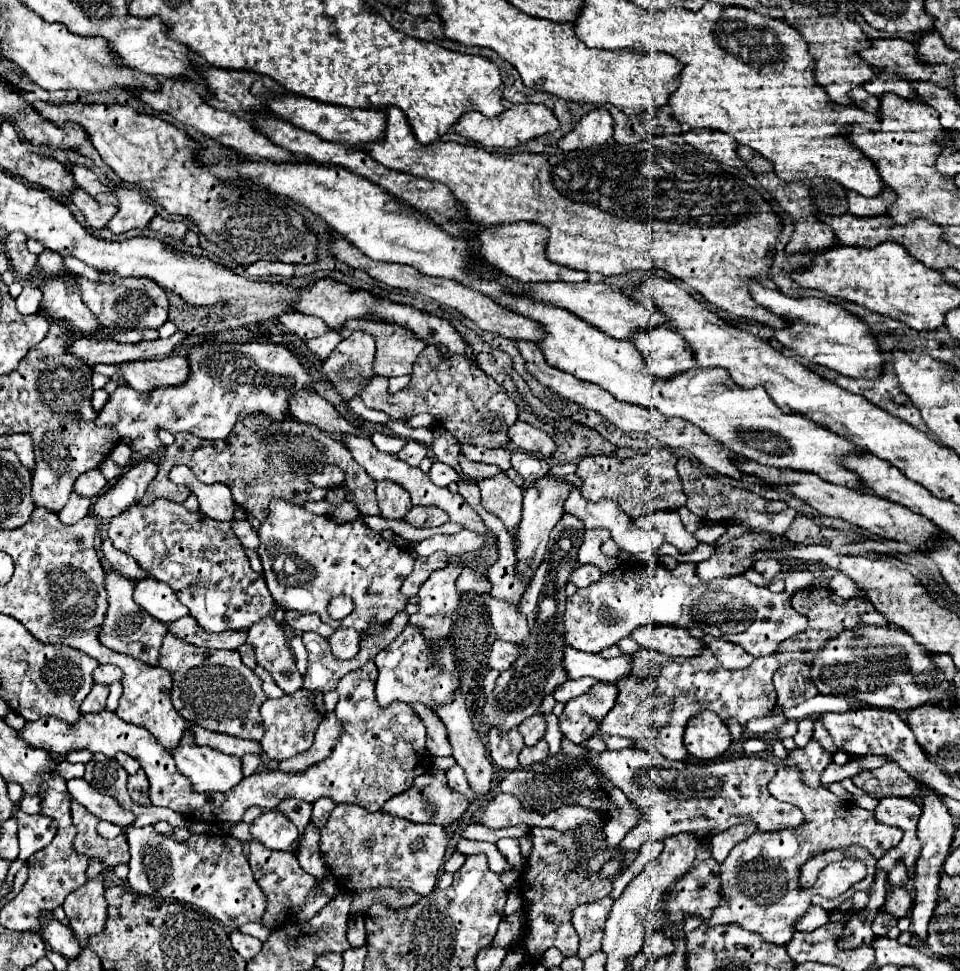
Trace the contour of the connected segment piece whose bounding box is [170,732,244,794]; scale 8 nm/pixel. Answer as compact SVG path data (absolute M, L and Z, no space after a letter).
M188 732L184 734L180 748L176 748L176 752L170 752L170 754L176 760L176 768L180 770L180 774L184 774L192 782L194 792L204 792L204 794L208 794L208 792L230 792L244 778L240 758L220 754L208 746L196 746L192 736L188 736Z

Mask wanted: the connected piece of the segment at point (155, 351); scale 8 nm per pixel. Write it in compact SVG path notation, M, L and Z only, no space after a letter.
M176 332L168 340L140 342L140 344L120 344L110 338L80 338L68 346L68 354L72 354L74 358L82 360L88 366L94 366L98 362L122 364L148 358L166 358L186 338L188 336L184 332Z

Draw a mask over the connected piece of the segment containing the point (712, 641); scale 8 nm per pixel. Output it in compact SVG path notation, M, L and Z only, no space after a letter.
M708 638L706 646L710 646L710 650L718 658L718 662L724 668L728 668L728 670L746 668L754 660L754 656L748 654L748 652L744 652L740 646L732 644L732 642L726 642L726 640L720 640L720 638Z

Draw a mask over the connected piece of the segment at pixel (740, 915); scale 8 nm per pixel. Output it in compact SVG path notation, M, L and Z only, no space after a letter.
M780 766L768 784L768 790L778 800L796 804L804 812L804 824L794 830L780 832L756 830L750 838L738 842L728 854L728 860L720 864L720 904L712 910L710 918L702 920L710 928L720 924L738 924L740 928L758 932L766 942L788 944L796 932L796 922L812 906L810 900L814 896L810 888L802 888L798 882L802 864L820 852L848 846L862 846L874 858L882 858L902 840L904 832L876 822L874 812L862 810L854 802L834 796L824 786L808 788L796 766Z

